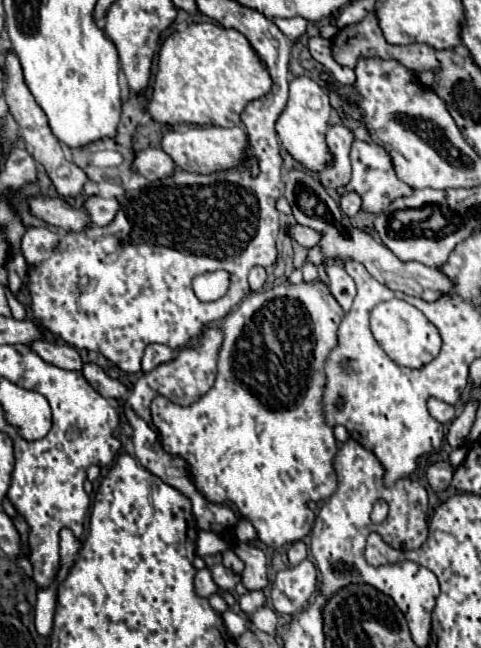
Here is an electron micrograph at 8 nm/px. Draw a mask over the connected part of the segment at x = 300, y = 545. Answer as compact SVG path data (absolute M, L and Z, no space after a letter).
M296 541L296 543L292 543L290 549L288 549L288 559L290 559L292 565L298 565L300 561L306 559L306 553L308 553L308 549L306 549L304 541Z

